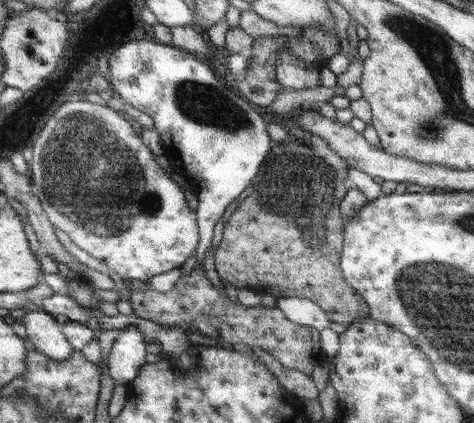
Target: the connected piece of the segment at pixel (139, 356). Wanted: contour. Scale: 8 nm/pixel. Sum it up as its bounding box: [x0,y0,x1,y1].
[107,325,147,386]

